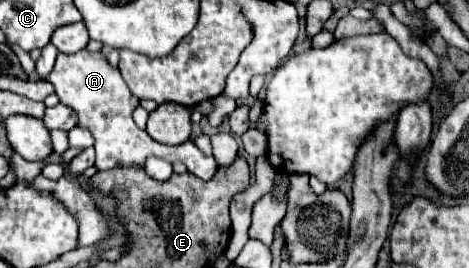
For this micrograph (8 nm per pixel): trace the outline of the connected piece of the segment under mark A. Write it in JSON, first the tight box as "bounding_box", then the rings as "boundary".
{"bounding_box":[47,50,217,180],"boundary":[[[81,50],[77,54],[57,54],[57,62],[53,72],[47,76],[47,80],[55,86],[55,94],[59,96],[61,104],[73,108],[77,112],[77,126],[83,130],[89,130],[95,138],[95,168],[97,170],[113,170],[117,166],[139,166],[145,168],[145,160],[149,156],[163,158],[167,162],[183,162],[191,174],[195,174],[201,180],[209,180],[209,176],[215,174],[217,162],[213,156],[205,156],[193,140],[183,142],[181,146],[165,146],[155,142],[145,130],[137,128],[133,122],[133,110],[139,106],[139,100],[129,92],[127,84],[123,82],[117,68],[113,68],[99,52],[89,54],[87,50]]]}

